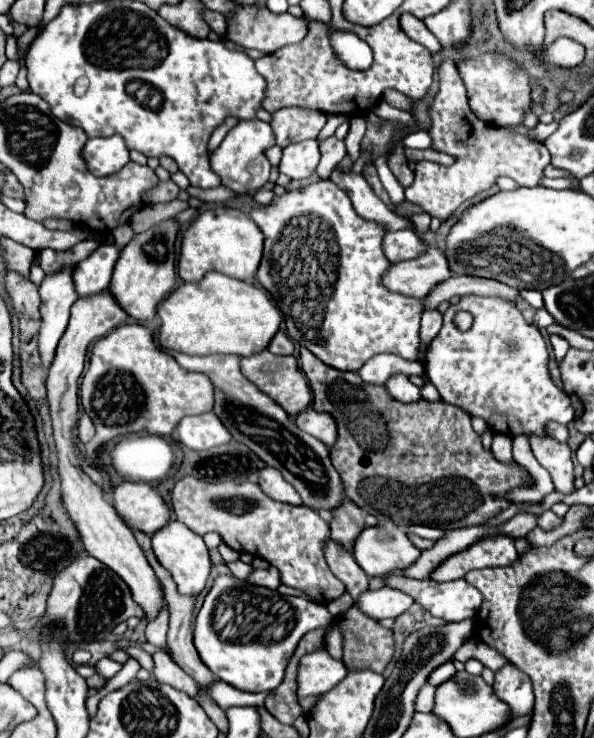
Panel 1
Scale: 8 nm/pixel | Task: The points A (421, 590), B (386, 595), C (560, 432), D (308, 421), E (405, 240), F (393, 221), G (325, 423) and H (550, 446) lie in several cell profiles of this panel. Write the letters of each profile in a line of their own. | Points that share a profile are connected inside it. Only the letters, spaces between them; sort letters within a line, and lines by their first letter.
A
B
C
D G
E
F
H

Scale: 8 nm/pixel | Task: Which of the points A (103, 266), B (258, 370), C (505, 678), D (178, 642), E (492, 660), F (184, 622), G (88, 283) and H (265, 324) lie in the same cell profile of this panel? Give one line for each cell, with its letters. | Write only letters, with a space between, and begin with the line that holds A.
A G
B
C
D F
E
H

